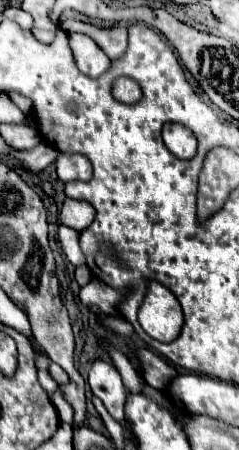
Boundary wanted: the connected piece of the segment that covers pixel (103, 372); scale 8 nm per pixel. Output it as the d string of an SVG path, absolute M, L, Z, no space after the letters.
M94 361L90 375L88 375L90 389L96 397L102 399L110 415L118 421L122 421L122 407L126 401L126 389L120 381L120 373L114 365L104 361Z

